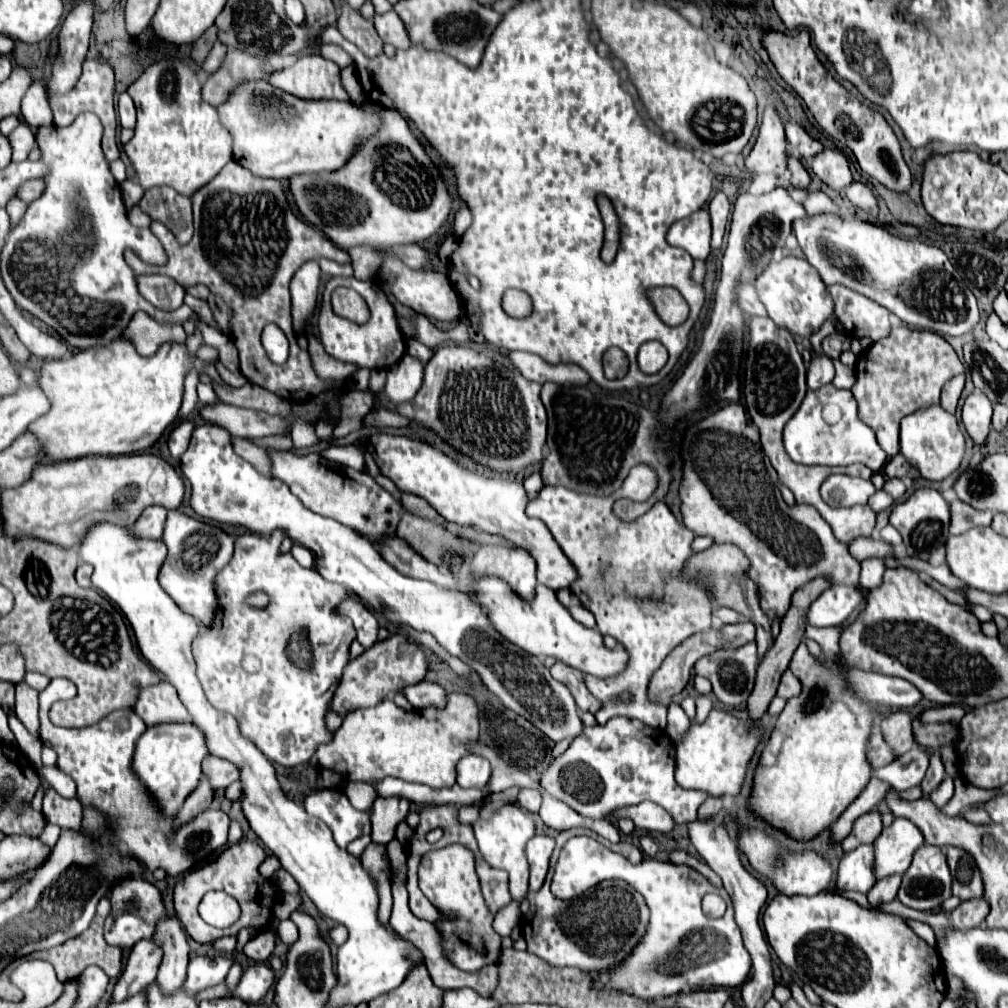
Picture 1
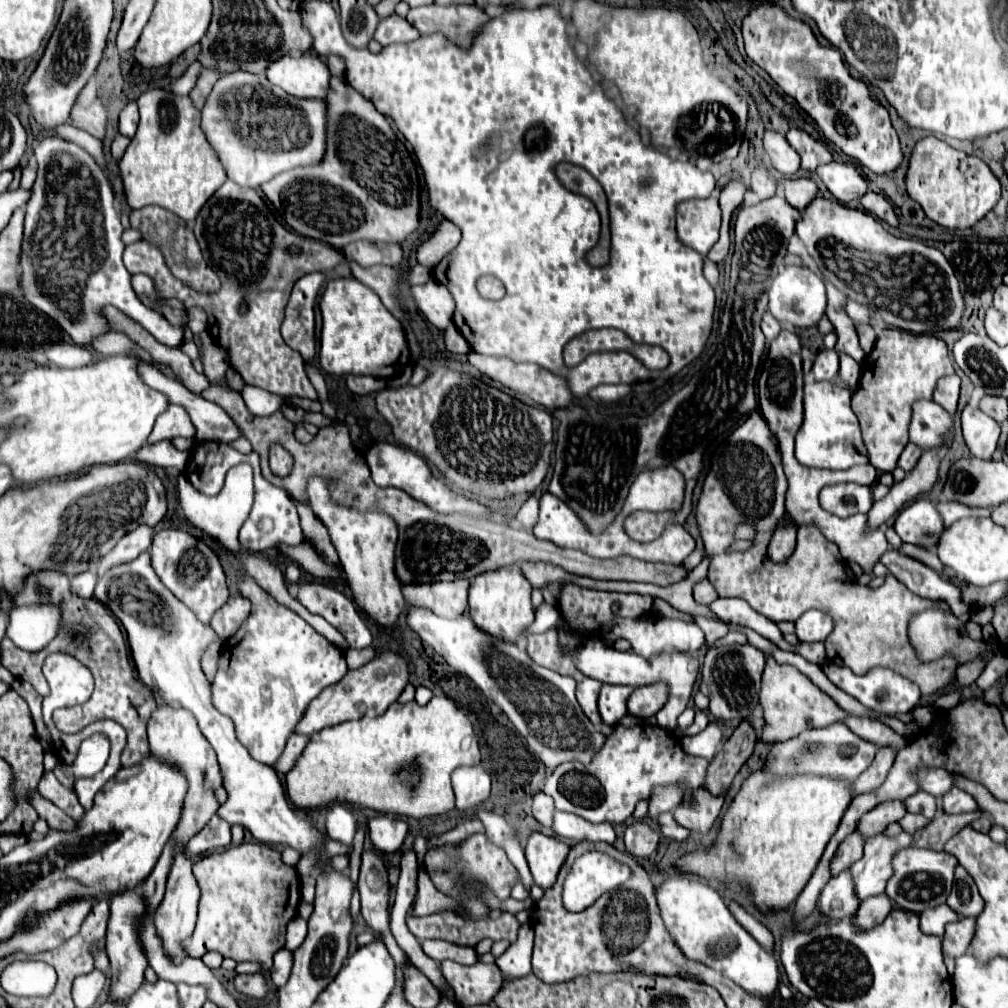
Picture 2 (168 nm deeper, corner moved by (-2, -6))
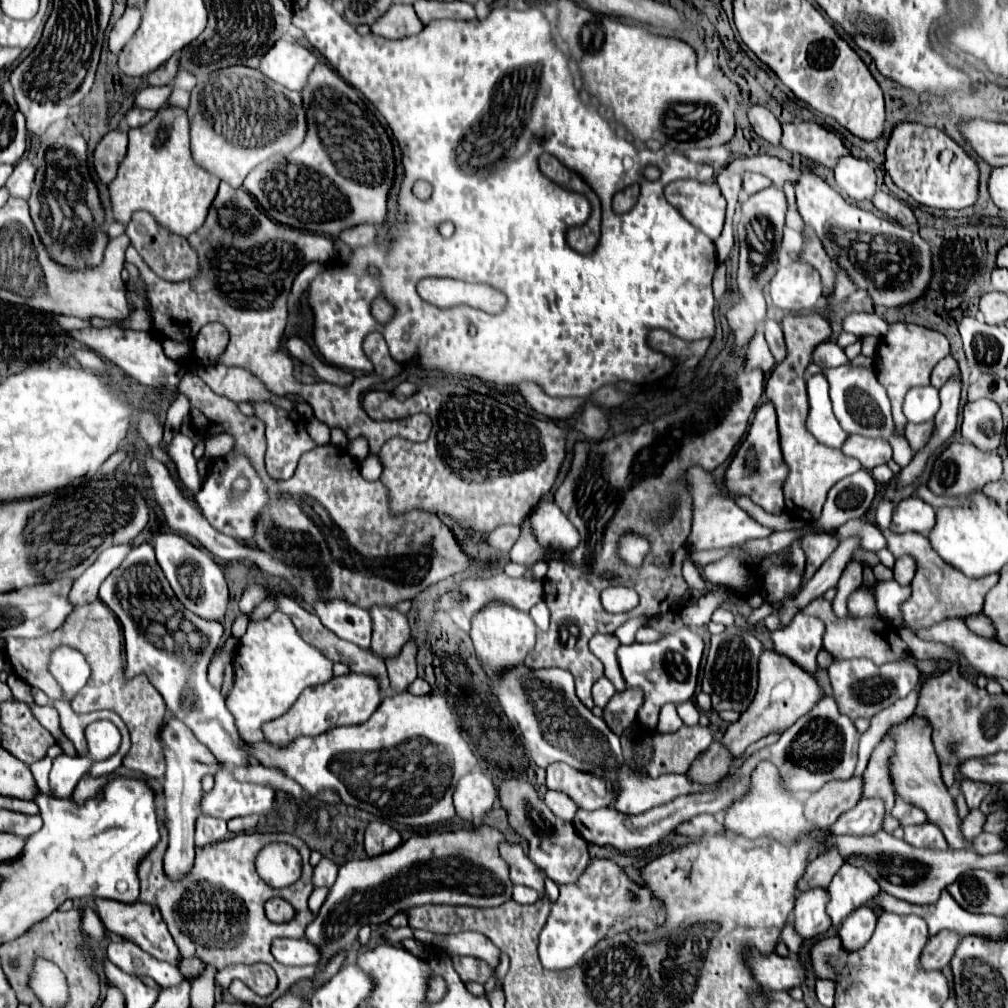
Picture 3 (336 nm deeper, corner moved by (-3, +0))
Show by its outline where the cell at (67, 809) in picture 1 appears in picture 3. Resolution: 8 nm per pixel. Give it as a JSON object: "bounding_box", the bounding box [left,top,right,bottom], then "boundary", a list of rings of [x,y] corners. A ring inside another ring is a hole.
{"bounding_box":[29,756,52,794],"boundary":[[[45,756],[43,760],[39,760],[39,762],[35,762],[35,764],[31,764],[29,768],[31,768],[31,772],[33,772],[33,778],[35,778],[35,782],[37,782],[37,786],[45,792],[45,794],[51,794],[51,790],[49,790],[49,770],[52,767],[52,759],[49,756]]]}

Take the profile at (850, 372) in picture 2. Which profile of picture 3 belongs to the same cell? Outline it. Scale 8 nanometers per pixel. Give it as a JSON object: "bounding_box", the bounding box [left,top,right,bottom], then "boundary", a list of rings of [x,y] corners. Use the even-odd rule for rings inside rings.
{"bounding_box":[825,364,915,468],"boundary":[[[843,364],[839,368],[825,370],[825,378],[829,380],[829,386],[831,386],[833,412],[839,420],[841,428],[847,434],[861,434],[867,438],[885,438],[891,444],[893,460],[901,468],[905,468],[911,462],[915,452],[911,450],[905,436],[895,434],[893,416],[891,416],[891,402],[889,402],[889,396],[885,394],[885,388],[875,378],[875,372],[871,372],[867,368],[851,368],[849,364]]]}

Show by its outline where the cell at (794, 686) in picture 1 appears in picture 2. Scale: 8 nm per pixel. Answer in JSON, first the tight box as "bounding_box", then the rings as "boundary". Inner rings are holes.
{"bounding_box":[759,655,848,744],"boundary":[[[770,655],[766,657],[759,705],[764,710],[764,720],[766,720],[760,740],[768,742],[768,744],[784,742],[792,736],[798,736],[800,732],[806,732],[812,728],[822,728],[822,726],[828,726],[828,724],[848,716],[848,712],[844,712],[826,692],[822,692],[816,684],[812,684],[794,666],[778,664]]]}

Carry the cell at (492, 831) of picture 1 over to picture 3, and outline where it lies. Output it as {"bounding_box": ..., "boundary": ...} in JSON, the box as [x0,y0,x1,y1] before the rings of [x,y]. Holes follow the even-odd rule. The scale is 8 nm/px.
{"bounding_box":[513,886,537,904],"boundary":[[[515,886],[513,888],[513,900],[519,902],[519,904],[533,904],[537,900],[537,892],[531,890],[531,888],[525,888],[525,886]]]}

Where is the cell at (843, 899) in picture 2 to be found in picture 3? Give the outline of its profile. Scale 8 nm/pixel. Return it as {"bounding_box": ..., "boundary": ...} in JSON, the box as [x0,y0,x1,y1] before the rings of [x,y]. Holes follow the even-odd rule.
{"bounding_box":[793,888,831,940],"boundary":[[[813,888],[797,896],[797,902],[793,908],[793,916],[795,916],[793,924],[797,934],[801,934],[803,940],[821,938],[829,932],[831,920],[825,914],[827,900],[829,896],[823,888]]]}

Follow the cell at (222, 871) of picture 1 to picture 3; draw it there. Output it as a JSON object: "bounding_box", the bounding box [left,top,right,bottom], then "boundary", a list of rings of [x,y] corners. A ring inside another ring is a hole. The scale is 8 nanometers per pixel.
{"bounding_box":[137,802,315,1006],"boundary":[[[157,802],[157,818],[161,818],[161,842],[141,860],[141,866],[137,866],[137,874],[141,880],[141,900],[143,902],[153,902],[161,910],[161,916],[165,918],[165,924],[169,926],[169,932],[181,950],[183,958],[195,956],[203,960],[207,966],[213,966],[215,970],[223,970],[225,966],[235,966],[235,964],[257,964],[265,962],[269,964],[277,976],[279,976],[279,986],[273,994],[267,998],[257,996],[251,992],[247,986],[241,982],[233,982],[229,986],[229,992],[235,1000],[245,1002],[245,1004],[255,1004],[255,1006],[271,1006],[275,998],[283,994],[283,968],[275,962],[271,956],[271,942],[275,938],[295,938],[304,936],[308,924],[310,924],[314,915],[307,908],[307,898],[315,890],[313,886],[313,866],[309,864],[309,846],[295,834],[237,834],[229,840],[219,840],[215,844],[207,844],[203,848],[195,848],[195,862],[193,870],[189,872],[189,878],[185,882],[171,882],[167,874],[163,872],[163,854],[167,846],[167,830],[165,830],[165,806],[163,802]],[[269,842],[291,842],[303,856],[303,874],[301,878],[291,886],[291,888],[269,888],[263,880],[259,880],[255,872],[255,856],[257,852],[269,844]],[[205,886],[207,896],[205,898]],[[269,898],[285,898],[289,904],[295,908],[295,916],[289,922],[275,924],[265,916],[263,904]],[[279,966],[279,968],[277,968]]]}

